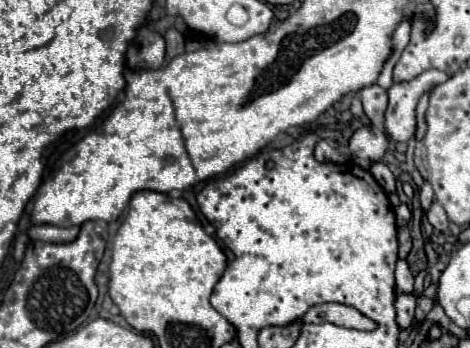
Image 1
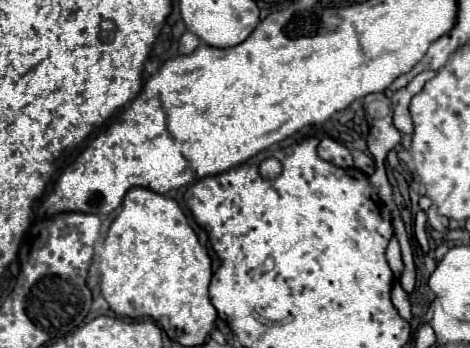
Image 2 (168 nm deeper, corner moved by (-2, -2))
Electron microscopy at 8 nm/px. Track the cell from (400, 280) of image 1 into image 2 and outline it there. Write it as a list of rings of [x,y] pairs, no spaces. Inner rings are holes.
[[[392,236],[390,244],[388,244],[388,248],[386,248],[386,258],[388,258],[388,264],[390,264],[392,272],[394,272],[394,276],[396,276],[396,278],[400,278],[400,274],[402,274],[402,268],[404,268],[404,266],[402,266],[400,244],[398,240],[396,240],[396,236]]]

